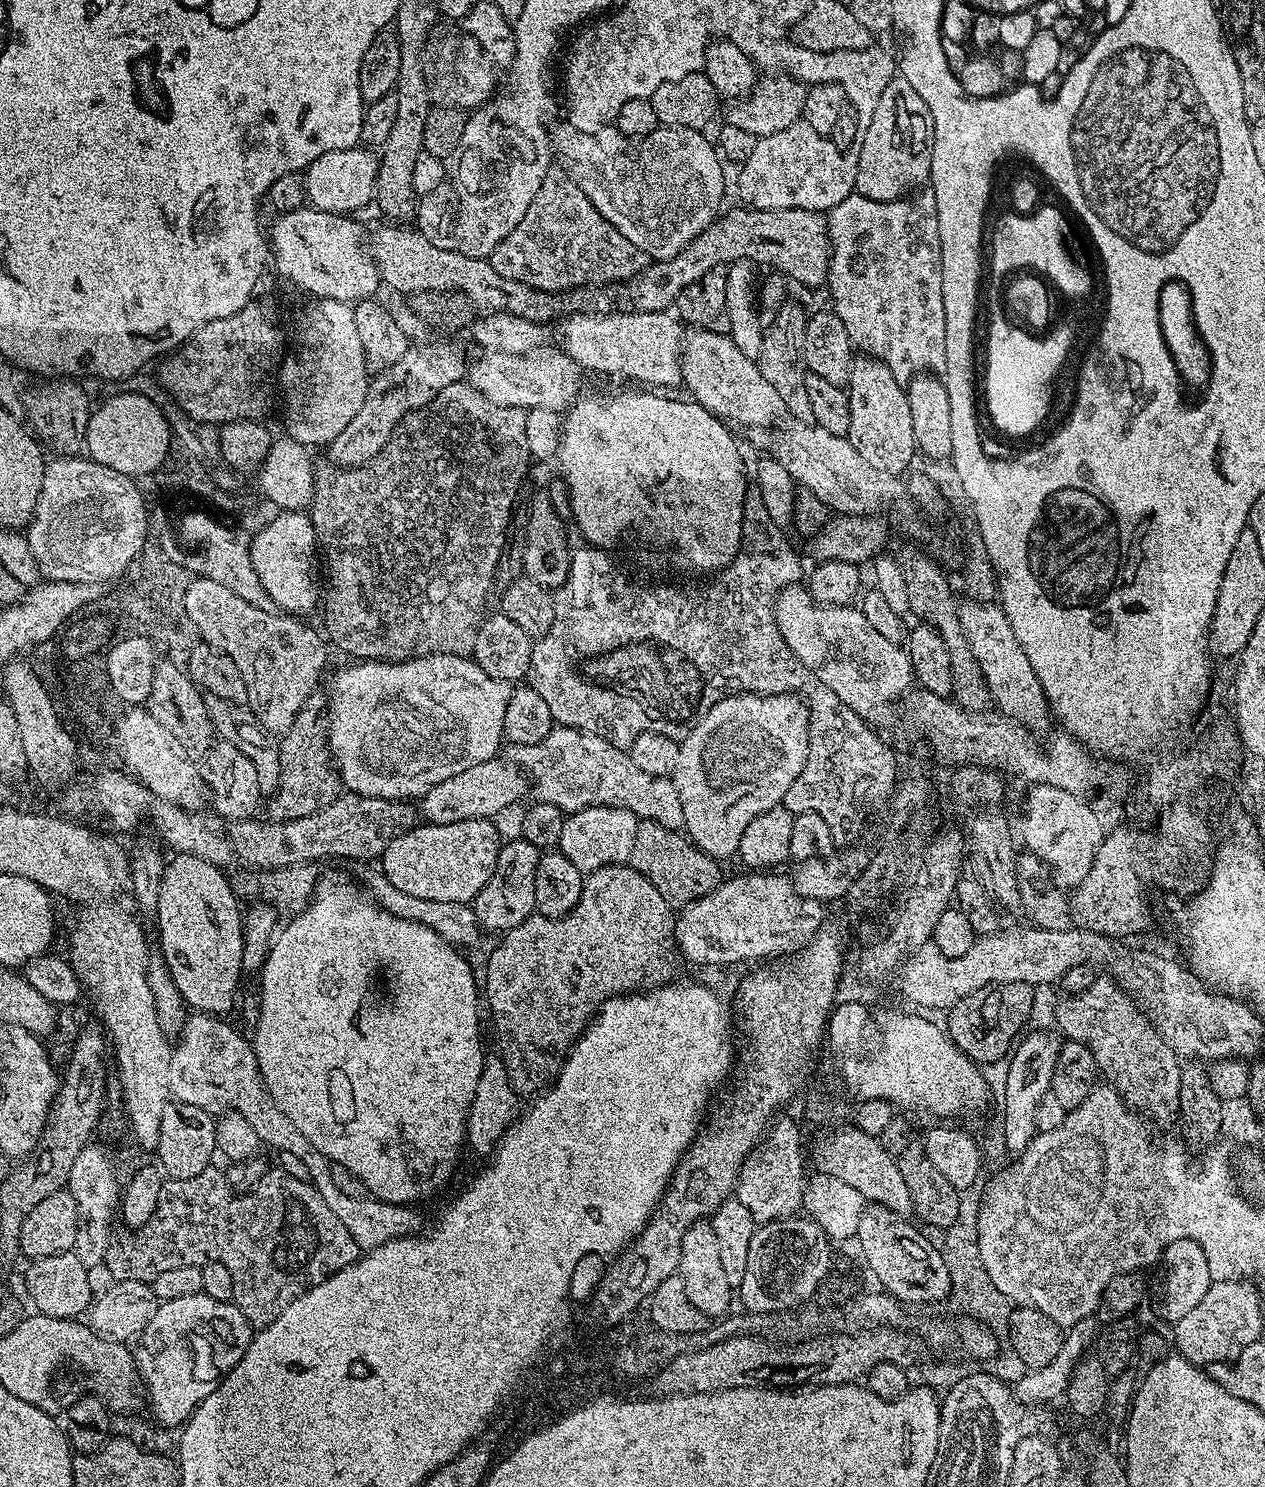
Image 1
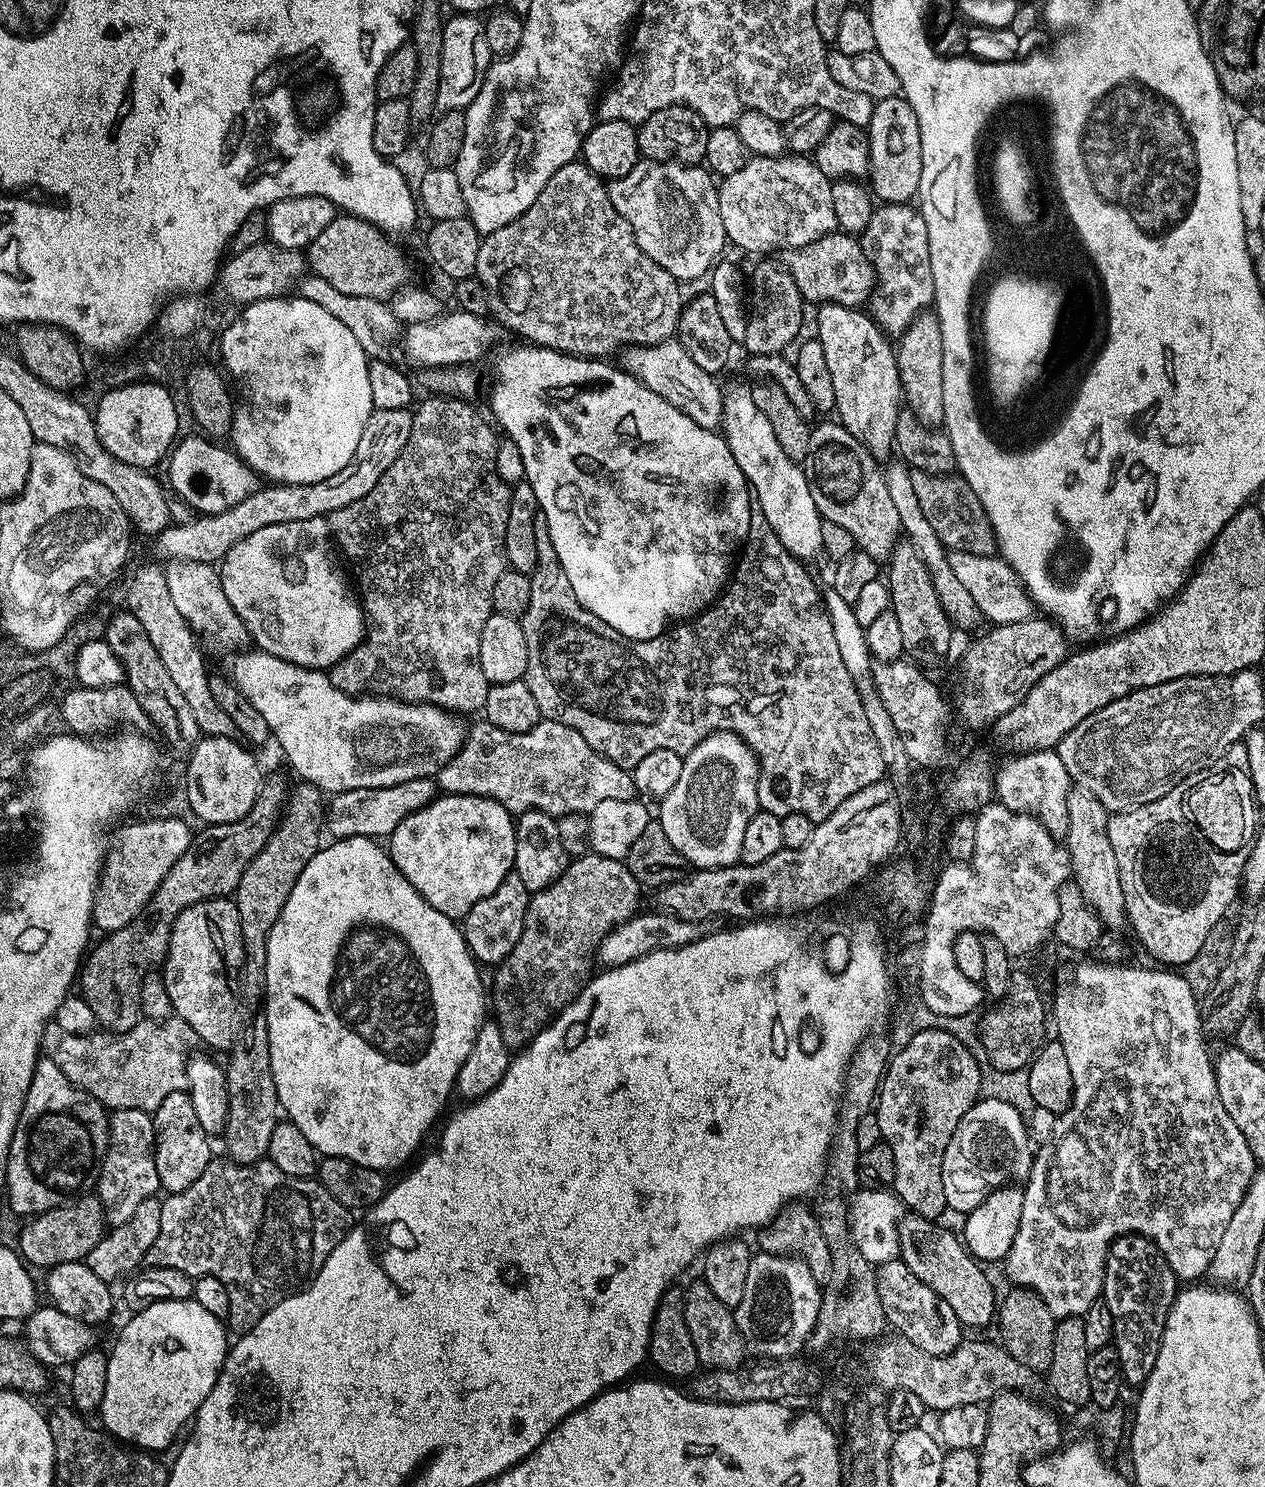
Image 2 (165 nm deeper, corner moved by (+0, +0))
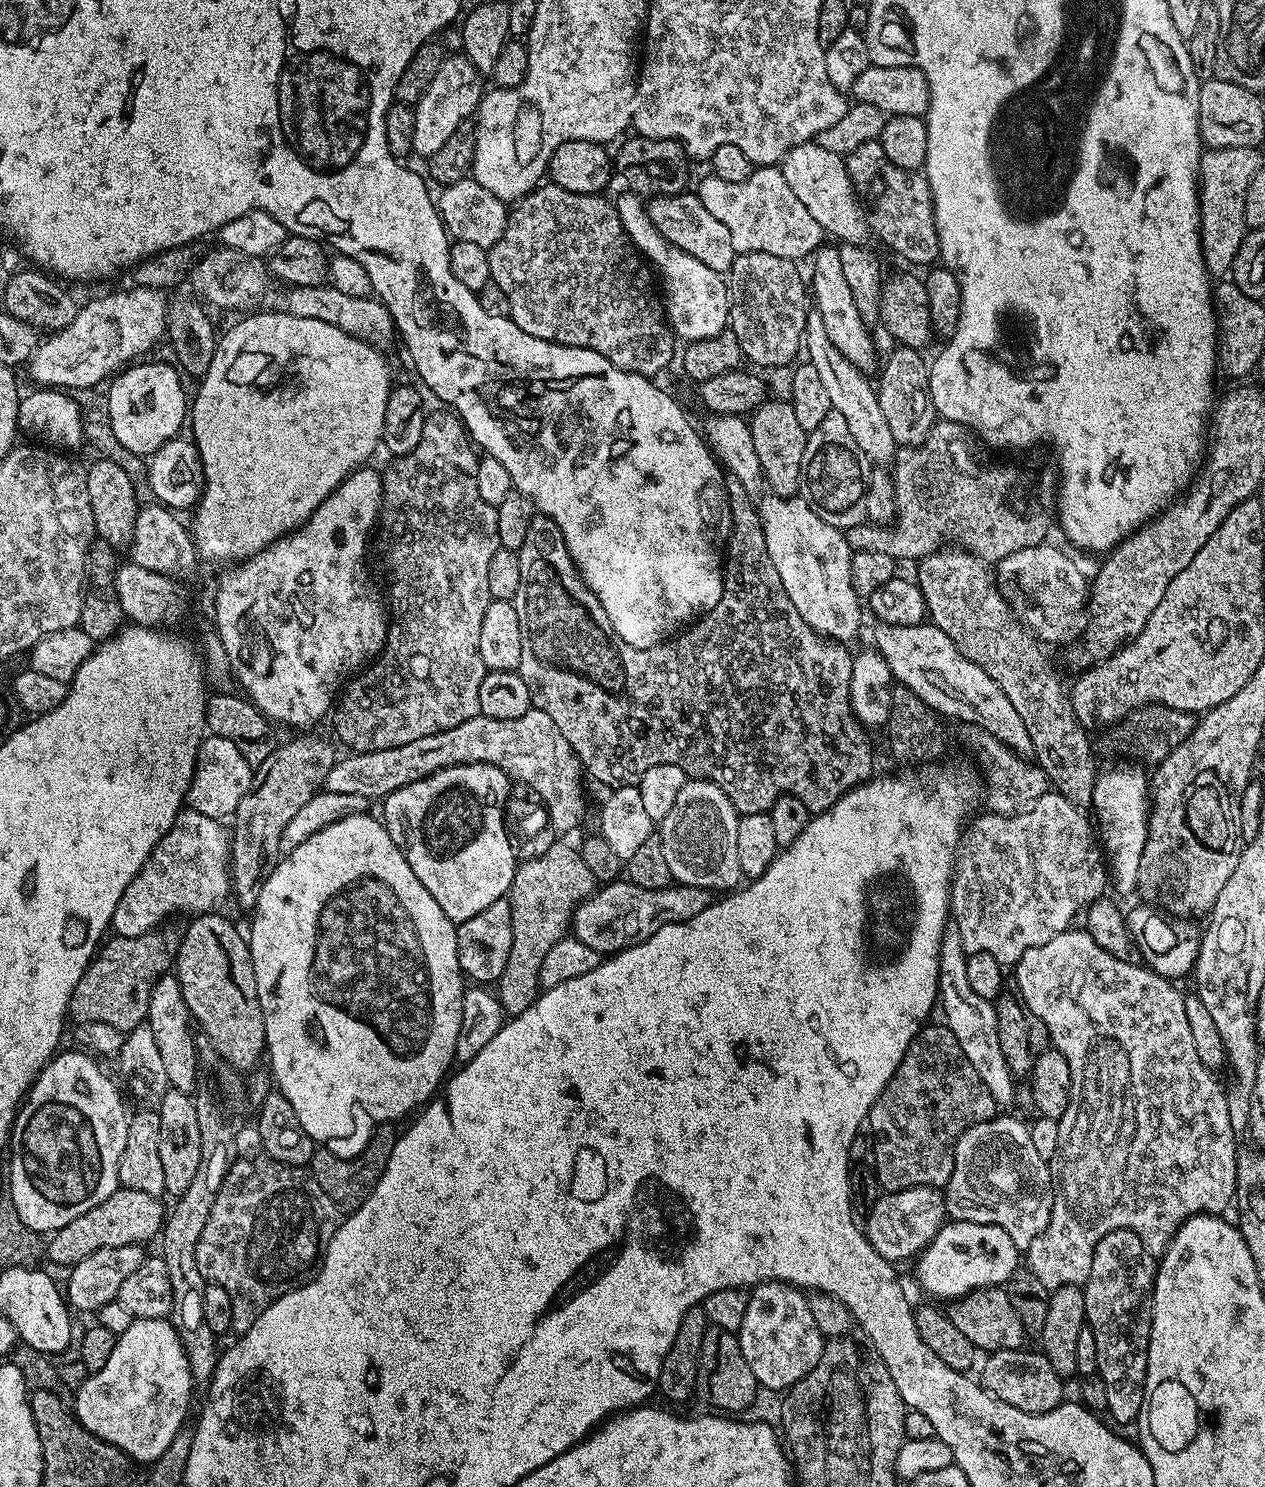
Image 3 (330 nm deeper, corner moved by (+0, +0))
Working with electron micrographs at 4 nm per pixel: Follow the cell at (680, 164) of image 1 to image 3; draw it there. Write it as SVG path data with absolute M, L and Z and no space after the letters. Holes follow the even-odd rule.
M685 190L676 196L657 196L646 204L646 215L652 227L659 232L666 243L671 244L679 252L690 254L690 258L698 258L702 266L710 266L710 270L721 274L732 271L732 262L738 253L732 245L732 235L706 206L702 206L699 195L695 191Z

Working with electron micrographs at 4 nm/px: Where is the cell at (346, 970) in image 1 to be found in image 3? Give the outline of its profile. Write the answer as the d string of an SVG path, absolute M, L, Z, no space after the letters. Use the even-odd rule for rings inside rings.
M368 815L342 818L318 830L318 834L310 834L306 842L291 849L265 878L254 909L256 917L252 920L252 933L249 931L246 936L252 952L258 1002L262 1006L266 1056L272 1059L270 1075L286 1102L294 1106L294 1114L298 1114L302 1130L306 1130L306 1134L317 1142L350 1139L356 1128L356 1111L359 1108L375 1122L400 1122L407 1112L415 1113L421 1106L427 1105L437 1095L453 1067L451 1064L456 1060L458 1030L462 1026L466 977L460 971L458 962L456 924L446 918L442 906L430 898L430 890L418 882L414 870L410 870L410 862L406 862L402 850L394 846L394 838L390 838L383 823L377 817L375 820Z

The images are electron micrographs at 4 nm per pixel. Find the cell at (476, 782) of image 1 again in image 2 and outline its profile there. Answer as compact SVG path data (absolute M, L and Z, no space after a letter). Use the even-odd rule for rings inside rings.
M423 776L410 782L398 782L398 786L381 788L363 788L335 793L326 804L326 832L329 837L367 836L369 838L387 838L410 814L422 810L438 795L435 779Z

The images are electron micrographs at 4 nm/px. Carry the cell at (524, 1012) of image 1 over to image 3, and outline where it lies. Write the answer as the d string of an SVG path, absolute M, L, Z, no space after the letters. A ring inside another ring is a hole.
M557 842L554 846L550 846L550 850L546 850L546 854L538 854L534 858L520 860L517 863L514 882L506 897L510 902L510 918L512 919L510 958L506 961L506 970L502 970L498 981L500 1004L509 1017L525 1012L540 995L542 958L546 958L546 954L550 950L550 946L554 946L554 942L569 935L573 912L596 891L597 887L598 882L594 878L594 874L590 874L590 866L586 866L586 862L582 862L579 851L573 845L571 848L564 842Z

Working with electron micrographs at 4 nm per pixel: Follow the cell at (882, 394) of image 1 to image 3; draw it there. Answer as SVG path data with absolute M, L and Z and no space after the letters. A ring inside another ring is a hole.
M821 246L812 253L810 257L812 263L812 280L810 276L810 296L816 299L815 311L822 314L822 322L826 325L826 334L830 337L830 342L858 366L858 370L865 374L872 374L877 371L878 360L876 362L876 344L872 341L869 325L864 324L862 315L858 314L858 309L854 304L854 297L850 292L849 283L846 282L845 275L842 274L842 263L839 258L839 247Z

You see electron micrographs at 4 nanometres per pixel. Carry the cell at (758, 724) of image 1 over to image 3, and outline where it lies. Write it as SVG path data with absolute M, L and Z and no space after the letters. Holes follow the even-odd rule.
M689 779L674 802L674 810L658 824L662 854L666 854L666 866L670 866L673 881L709 890L735 889L742 880L738 866L739 821L736 807L717 784Z

